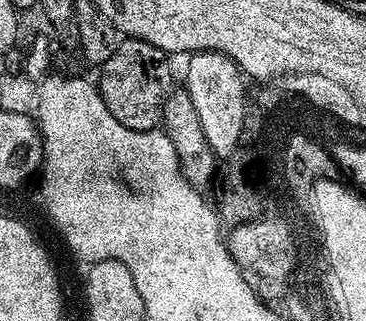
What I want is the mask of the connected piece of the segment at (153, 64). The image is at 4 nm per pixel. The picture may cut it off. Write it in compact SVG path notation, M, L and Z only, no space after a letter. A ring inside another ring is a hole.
M125 37L112 50L106 61L100 62L101 78L95 84L101 94L107 111L123 127L131 127L135 131L146 133L148 129L157 129L161 120L161 108L170 96L169 65L161 50L151 43L141 41L138 37Z

